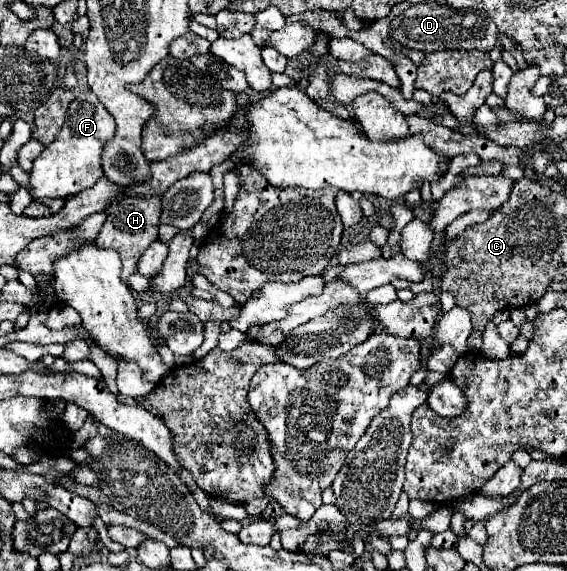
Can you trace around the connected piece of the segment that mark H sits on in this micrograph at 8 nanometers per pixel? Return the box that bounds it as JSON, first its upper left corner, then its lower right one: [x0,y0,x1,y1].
[96,197,160,283]

